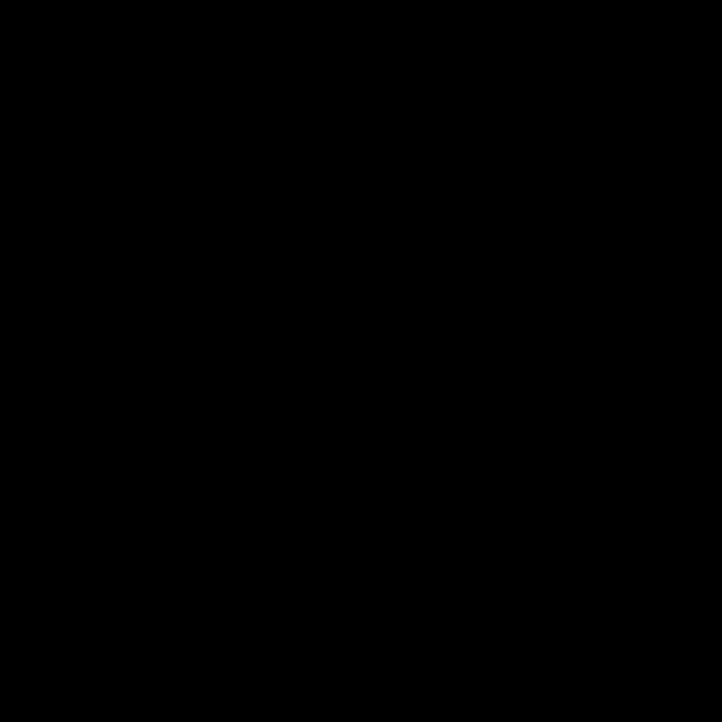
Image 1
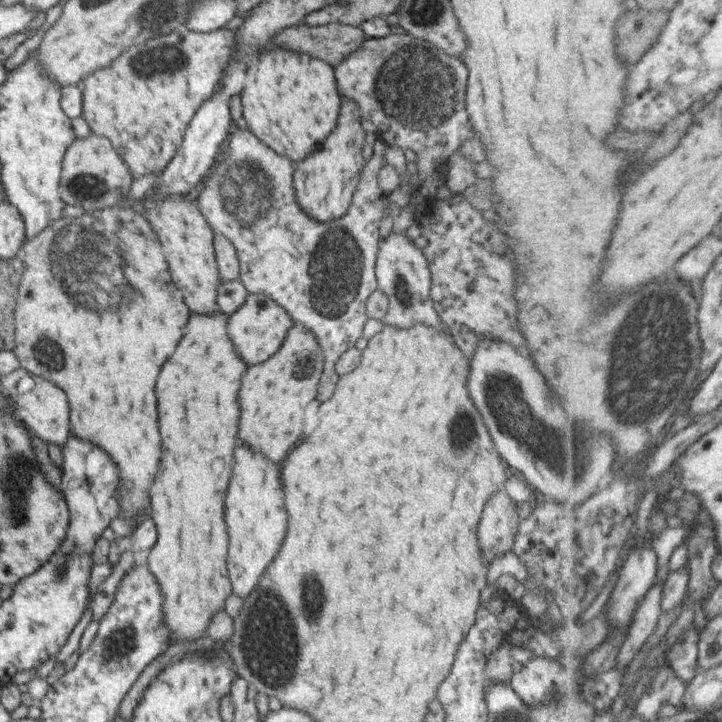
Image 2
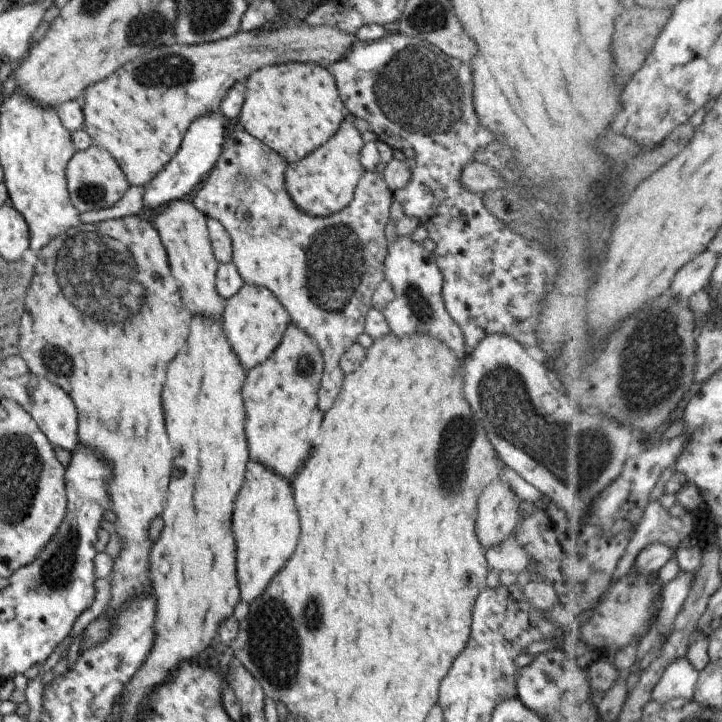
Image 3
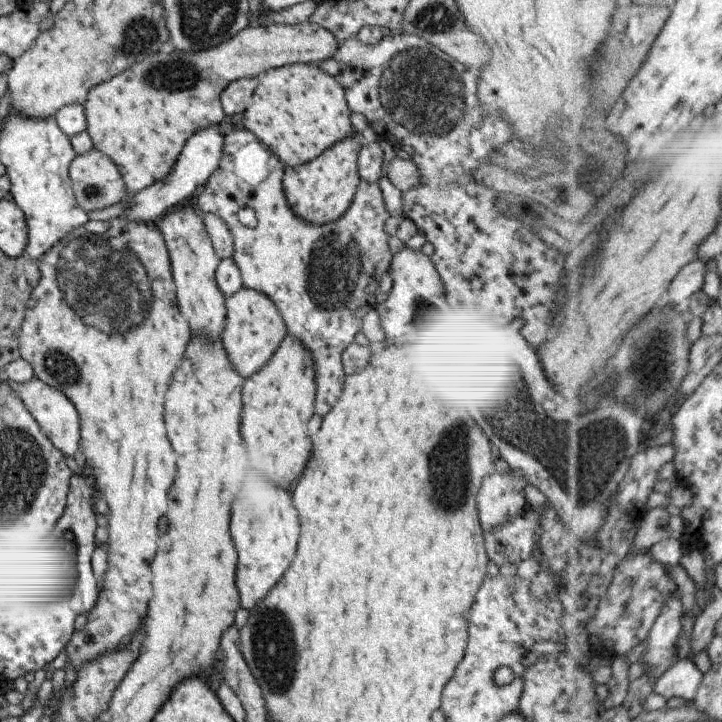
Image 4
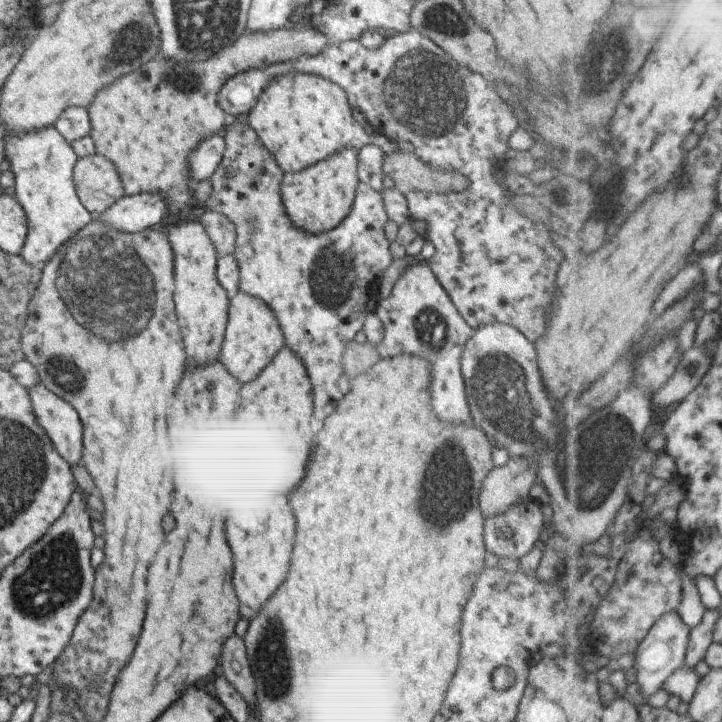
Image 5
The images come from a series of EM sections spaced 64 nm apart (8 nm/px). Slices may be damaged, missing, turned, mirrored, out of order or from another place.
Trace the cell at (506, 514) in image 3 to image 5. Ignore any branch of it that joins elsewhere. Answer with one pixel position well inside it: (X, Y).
(505, 486)

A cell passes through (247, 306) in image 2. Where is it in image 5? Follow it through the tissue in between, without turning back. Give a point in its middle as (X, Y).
(253, 339)

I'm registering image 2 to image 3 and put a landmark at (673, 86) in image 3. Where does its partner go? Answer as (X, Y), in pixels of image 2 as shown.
(667, 85)

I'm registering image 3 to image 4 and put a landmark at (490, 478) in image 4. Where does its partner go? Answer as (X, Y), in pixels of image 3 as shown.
(490, 478)

